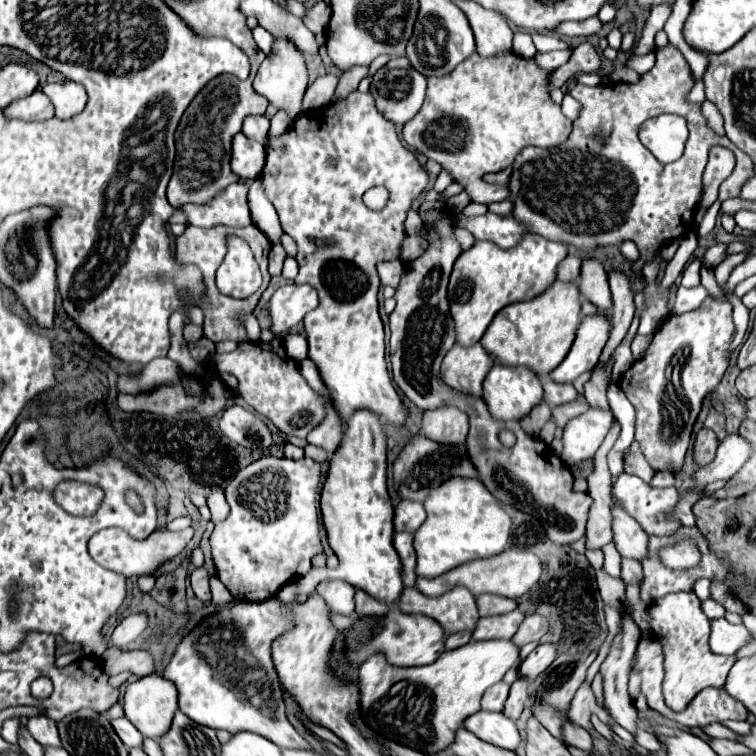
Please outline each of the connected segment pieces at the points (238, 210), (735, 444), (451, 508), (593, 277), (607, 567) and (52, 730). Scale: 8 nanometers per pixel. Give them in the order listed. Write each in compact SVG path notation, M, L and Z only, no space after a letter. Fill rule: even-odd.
M234 182L228 188L220 190L212 202L204 206L184 204L182 210L188 214L188 224L192 226L214 228L222 224L230 228L244 228L252 224L246 192L248 186L244 182Z
M728 434L720 442L716 458L694 474L696 486L702 488L714 480L732 478L746 464L748 456L752 456L752 444L748 444L740 434Z
M449 478L430 492L424 508L428 518L414 532L414 548L418 554L416 572L422 578L436 578L458 564L496 556L508 544L512 518L477 478Z
M586 258L582 262L582 274L580 274L580 294L584 300L592 302L598 312L612 318L612 294L608 286L608 274L598 258Z
M614 542L606 544L604 548L604 572L610 576L620 576L620 554L614 548Z
M34 716L28 720L30 734L42 744L42 746L60 746L58 738L58 726L48 716Z

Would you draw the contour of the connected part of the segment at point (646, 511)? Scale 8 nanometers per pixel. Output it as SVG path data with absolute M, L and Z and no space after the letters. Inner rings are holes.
M620 474L614 484L614 496L624 504L628 512L644 526L648 534L668 536L674 534L680 522L658 522L658 512L670 512L678 502L676 488L652 488L644 480L632 474Z

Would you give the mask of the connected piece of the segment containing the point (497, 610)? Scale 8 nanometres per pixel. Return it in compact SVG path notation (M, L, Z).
M482 594L476 598L478 602L478 612L480 616L492 616L492 614L506 614L516 610L516 600L504 598L504 596L496 596L496 594Z

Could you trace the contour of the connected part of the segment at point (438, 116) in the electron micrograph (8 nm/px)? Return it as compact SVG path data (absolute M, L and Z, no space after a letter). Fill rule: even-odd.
M502 52L492 58L482 58L478 54L472 54L460 66L456 66L448 76L428 78L424 106L412 120L404 124L402 138L410 150L436 160L446 172L450 172L452 178L464 186L464 192L470 196L472 202L478 204L500 202L508 196L508 186L484 184L482 180L484 174L500 172L512 166L514 158L524 146L558 146L572 132L572 122L560 112L560 106L550 100L548 76L550 72L540 70L532 58L530 60L520 58L514 52ZM526 100L534 100L532 106L526 108L524 106Z

